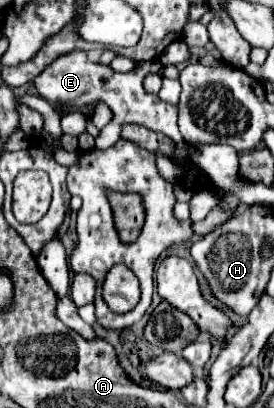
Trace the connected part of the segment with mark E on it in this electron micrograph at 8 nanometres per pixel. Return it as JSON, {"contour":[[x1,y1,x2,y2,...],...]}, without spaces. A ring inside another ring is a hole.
{"contour":[[72,51,68,55,54,59,52,63,48,63,42,69,42,73,34,77,34,87,36,87,38,95,42,99,50,101,54,107,82,109,84,103,102,99,114,111,114,117,95,139,95,148,97,149,112,147,120,139,120,131,126,123,138,123,138,125,148,127,152,131,162,131,174,143,184,143,184,139,178,131,178,109,174,105,162,101,158,95,146,93,142,89,144,77,148,73,158,73,160,69,162,69,162,63,158,59,150,59,150,61,138,61,136,67,128,73,116,73,110,65,90,61,84,51]]}

